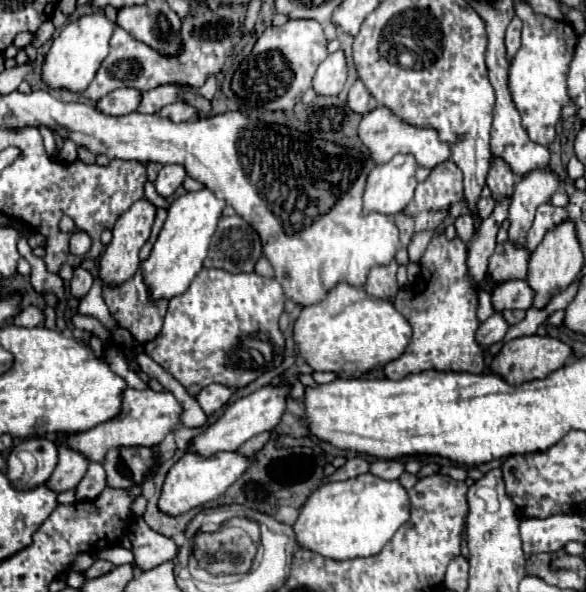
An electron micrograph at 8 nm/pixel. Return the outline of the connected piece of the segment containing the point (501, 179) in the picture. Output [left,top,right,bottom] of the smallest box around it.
[487,156,515,204]

